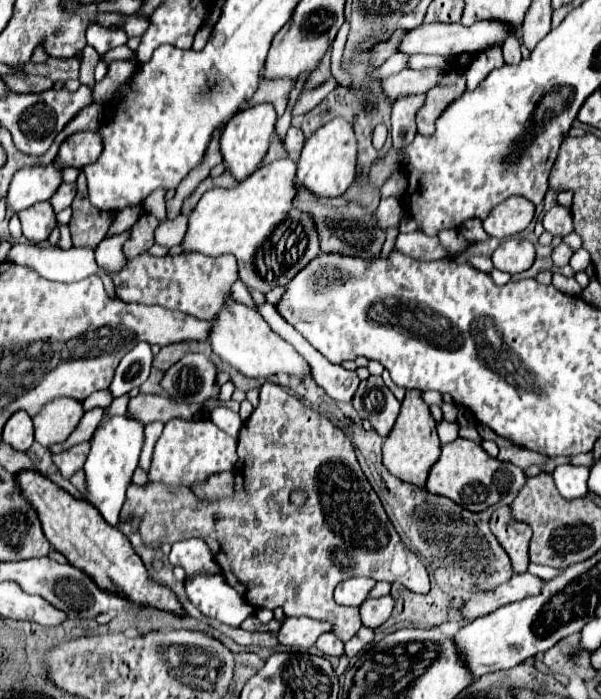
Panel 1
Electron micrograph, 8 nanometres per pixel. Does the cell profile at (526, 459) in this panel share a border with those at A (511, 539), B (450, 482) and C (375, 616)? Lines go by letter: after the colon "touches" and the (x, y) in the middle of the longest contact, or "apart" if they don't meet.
A: apart
B: touches (510, 462)
C: apart

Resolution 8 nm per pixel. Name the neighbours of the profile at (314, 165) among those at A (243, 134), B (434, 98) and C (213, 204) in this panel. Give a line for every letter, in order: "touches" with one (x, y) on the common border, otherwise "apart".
A: apart
B: apart
C: touches (296, 172)

